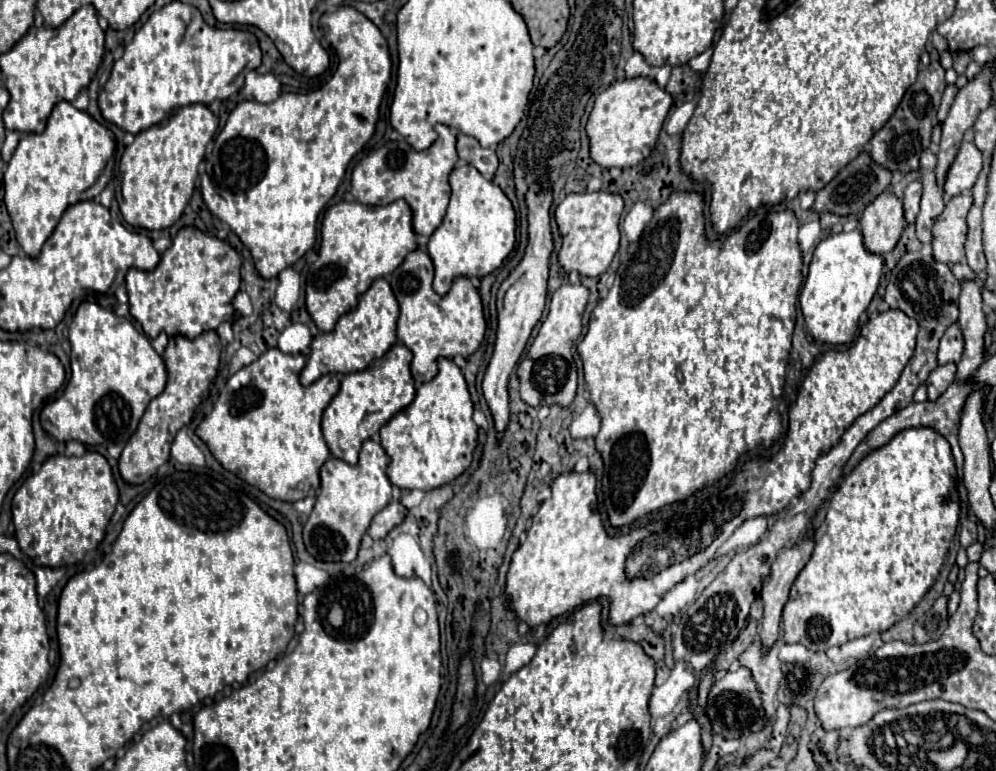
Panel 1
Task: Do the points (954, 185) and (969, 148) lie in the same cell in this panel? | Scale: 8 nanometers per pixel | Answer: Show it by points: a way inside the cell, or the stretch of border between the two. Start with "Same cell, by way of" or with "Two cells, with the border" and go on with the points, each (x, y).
Same cell, by way of (958, 182)

